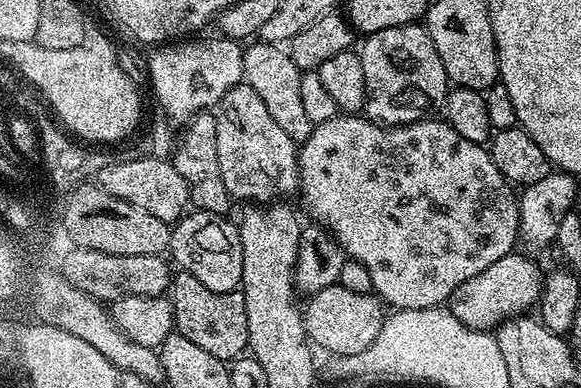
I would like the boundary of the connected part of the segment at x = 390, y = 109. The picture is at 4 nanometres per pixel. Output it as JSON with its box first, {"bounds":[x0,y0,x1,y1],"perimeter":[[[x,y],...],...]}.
{"bounds":[359,22,450,125],"perimeter":[[[412,22],[410,24],[402,24],[398,27],[386,28],[383,31],[374,32],[369,34],[363,41],[365,41],[363,47],[359,48],[360,58],[362,59],[362,71],[365,73],[365,84],[366,84],[366,103],[364,104],[363,112],[369,120],[374,120],[384,125],[408,125],[410,122],[421,120],[424,113],[434,106],[436,108],[441,106],[450,90],[450,82],[446,75],[446,69],[442,64],[442,59],[438,58],[438,51],[434,45],[433,39],[430,37],[427,28],[419,22]]]}

